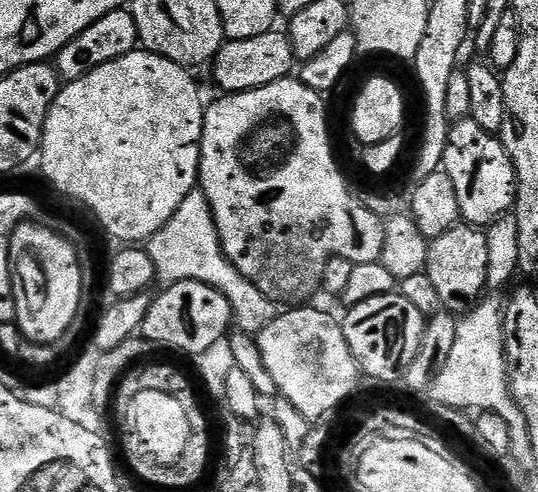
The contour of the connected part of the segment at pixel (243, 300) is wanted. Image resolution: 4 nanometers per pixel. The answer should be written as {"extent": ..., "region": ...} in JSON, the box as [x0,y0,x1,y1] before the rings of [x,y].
{"extent":[148,190,280,333],"region":[[[201,190],[190,192],[188,198],[180,202],[176,214],[172,214],[167,224],[150,237],[148,251],[157,279],[161,282],[163,280],[163,285],[195,280],[204,282],[224,294],[224,298],[228,298],[230,303],[230,314],[239,333],[260,333],[280,315],[279,305],[260,290],[256,290],[256,286],[252,286],[252,282],[248,282],[248,278],[244,278],[244,274],[240,274],[240,270],[236,270],[236,266],[228,262],[218,237],[210,203]]]}

